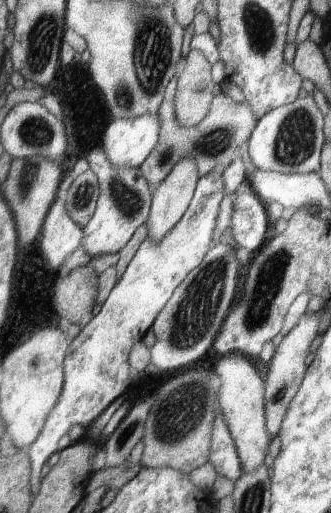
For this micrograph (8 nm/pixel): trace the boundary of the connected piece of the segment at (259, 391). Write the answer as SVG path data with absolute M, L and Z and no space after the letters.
M241 353L221 355L215 365L215 371L221 382L218 390L219 406L237 444L243 470L248 473L254 472L264 464L266 456L269 456L270 440L273 438L267 428L267 381L262 380L253 362Z

